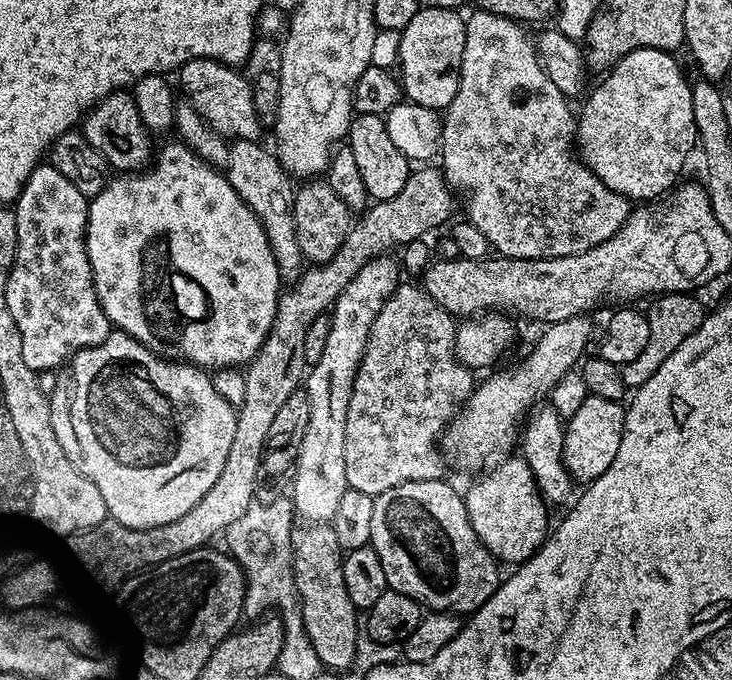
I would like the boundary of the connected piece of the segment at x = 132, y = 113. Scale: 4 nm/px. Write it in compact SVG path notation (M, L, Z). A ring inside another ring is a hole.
M117 90L109 94L106 99L99 100L85 115L82 121L82 134L86 138L88 145L94 150L98 150L102 154L102 158L106 158L109 169L120 174L139 172L149 167L154 156L153 137L150 135L148 127L142 122L142 118L138 114L136 100L132 97L131 91L128 90Z

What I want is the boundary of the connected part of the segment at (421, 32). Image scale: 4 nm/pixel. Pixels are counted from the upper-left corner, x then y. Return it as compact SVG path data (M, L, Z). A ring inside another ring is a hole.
M417 7L414 18L410 18L410 26L399 33L398 79L403 95L418 106L444 110L450 102L454 102L454 94L458 94L462 50L466 46L466 20L458 13L450 8Z

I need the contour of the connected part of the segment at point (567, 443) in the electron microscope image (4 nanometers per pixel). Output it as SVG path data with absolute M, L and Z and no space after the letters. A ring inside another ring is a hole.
M588 395L586 402L582 402L582 407L568 419L564 430L564 465L573 481L591 482L602 478L602 474L606 474L606 470L610 470L610 462L614 462L614 458L618 454L618 445L622 443L625 411L625 405L621 401Z

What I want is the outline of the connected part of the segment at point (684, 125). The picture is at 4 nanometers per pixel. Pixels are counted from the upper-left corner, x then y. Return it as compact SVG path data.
M635 48L618 61L592 93L587 93L588 101L585 102L584 109L579 109L578 112L580 159L610 190L632 202L648 202L644 200L652 200L655 196L662 195L668 187L671 189L681 179L680 171L692 148L694 152L698 144L692 84L684 77L676 58L673 53L657 48Z

